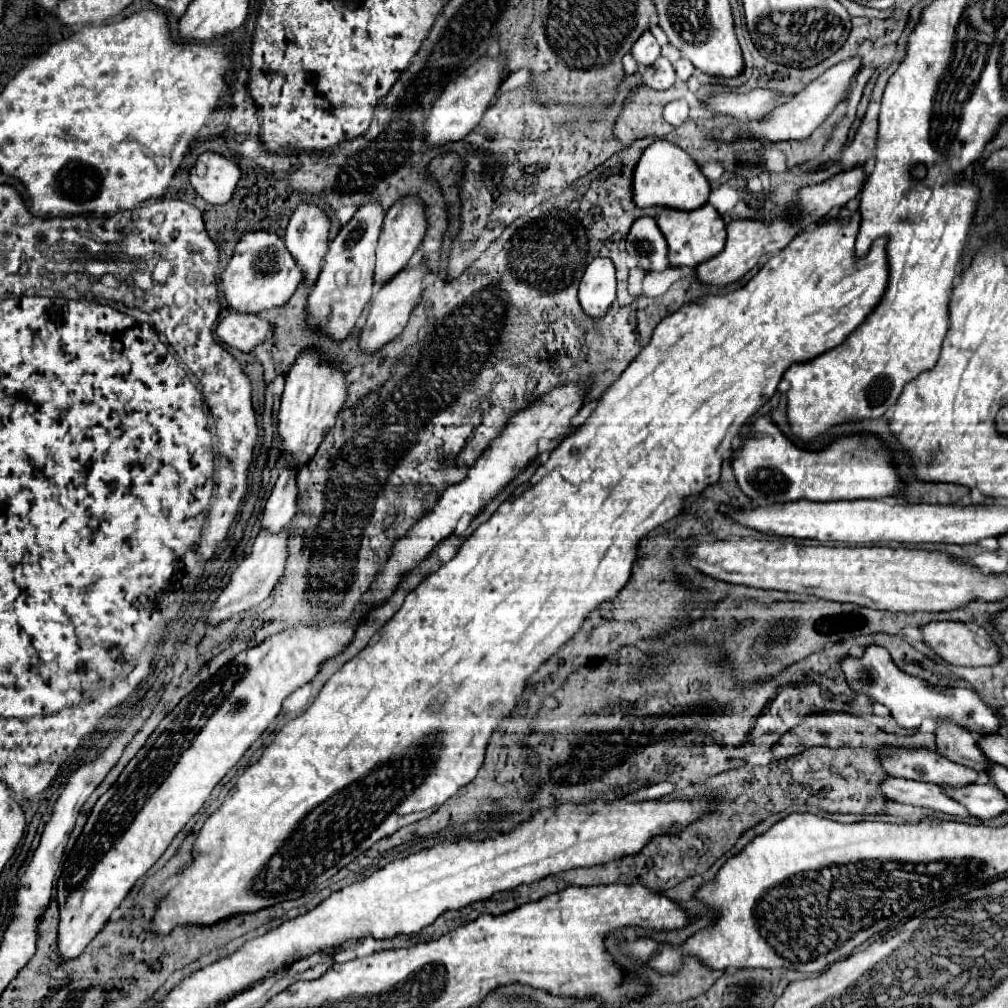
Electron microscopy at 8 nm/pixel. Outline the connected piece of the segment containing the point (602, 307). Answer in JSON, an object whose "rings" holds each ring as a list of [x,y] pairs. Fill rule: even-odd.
{"rings":[[[595,257],[579,283],[579,303],[591,317],[603,317],[615,299],[615,265],[605,257]]]}

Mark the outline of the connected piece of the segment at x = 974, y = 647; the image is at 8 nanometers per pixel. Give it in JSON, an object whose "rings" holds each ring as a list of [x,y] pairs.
{"rings":[[[931,621],[921,625],[923,641],[947,663],[961,665],[961,667],[981,667],[981,665],[995,665],[999,661],[999,649],[989,633],[977,623],[955,623],[955,621]]]}

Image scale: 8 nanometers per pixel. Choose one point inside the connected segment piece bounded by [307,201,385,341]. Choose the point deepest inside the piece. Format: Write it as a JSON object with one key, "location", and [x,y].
{"location":[344,286]}

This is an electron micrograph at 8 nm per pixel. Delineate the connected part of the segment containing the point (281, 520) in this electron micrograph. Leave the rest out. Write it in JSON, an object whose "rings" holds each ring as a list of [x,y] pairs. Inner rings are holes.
{"rings":[[[287,465],[271,491],[271,497],[263,511],[261,527],[269,531],[279,531],[287,527],[297,513],[297,499],[299,499],[297,469]]]}

